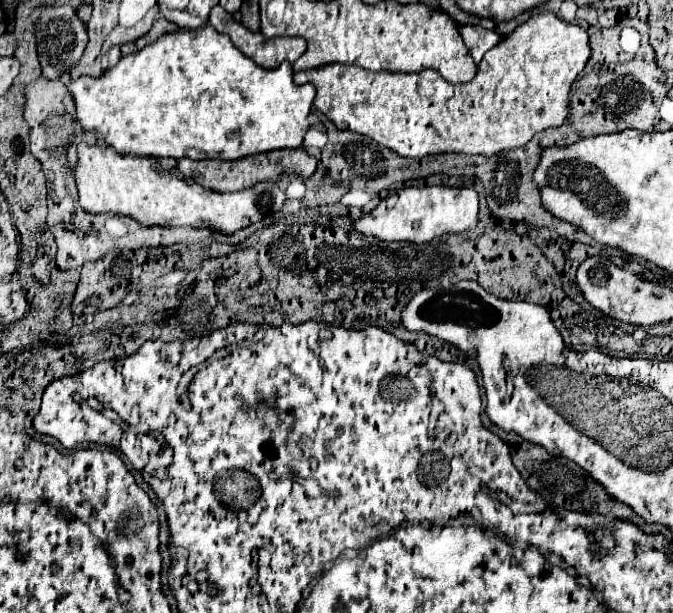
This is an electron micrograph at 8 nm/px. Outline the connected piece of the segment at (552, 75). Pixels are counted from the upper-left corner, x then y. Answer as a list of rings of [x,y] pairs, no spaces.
[[[540,13],[514,29],[496,47],[492,47],[478,73],[468,83],[448,83],[434,69],[420,73],[368,71],[352,65],[324,65],[294,73],[294,83],[312,83],[316,87],[316,109],[334,121],[338,129],[362,133],[388,145],[402,157],[426,157],[440,153],[482,153],[496,155],[526,145],[536,133],[560,127],[570,113],[570,87],[590,57],[588,31],[578,23],[566,23],[556,13]]]

